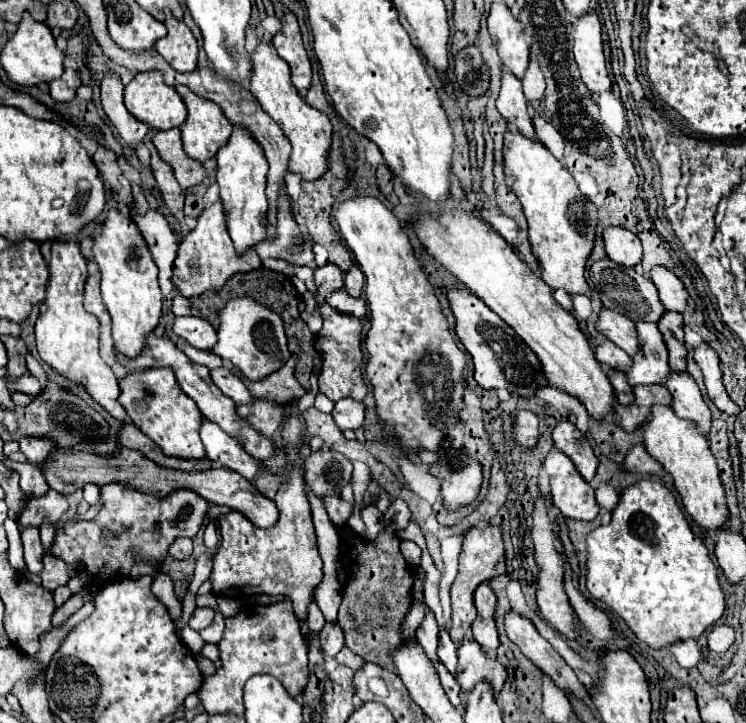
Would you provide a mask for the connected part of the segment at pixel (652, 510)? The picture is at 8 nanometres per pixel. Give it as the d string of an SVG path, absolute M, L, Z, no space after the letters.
M640 480L626 488L618 508L612 512L608 526L600 526L586 538L588 544L588 576L590 594L612 608L628 628L650 648L664 648L676 640L698 640L724 614L724 594L718 584L716 568L700 538L694 536L682 510L666 486L656 480Z

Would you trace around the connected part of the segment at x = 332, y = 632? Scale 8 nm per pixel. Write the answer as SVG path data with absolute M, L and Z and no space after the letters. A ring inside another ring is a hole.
M326 624L320 632L320 648L324 648L324 656L336 656L344 646L344 632L336 624Z

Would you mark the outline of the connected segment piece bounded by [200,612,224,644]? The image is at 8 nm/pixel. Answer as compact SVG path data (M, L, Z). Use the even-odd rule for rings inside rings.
M216 612L214 622L210 624L210 628L200 630L200 636L202 636L206 642L218 644L218 642L220 642L220 638L222 638L222 632L224 632L224 616L222 616L220 612Z

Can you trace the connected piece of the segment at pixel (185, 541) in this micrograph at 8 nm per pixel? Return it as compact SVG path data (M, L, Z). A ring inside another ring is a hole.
M178 538L174 542L174 546L170 546L170 554L176 558L176 560L184 560L192 554L192 540L190 538Z

